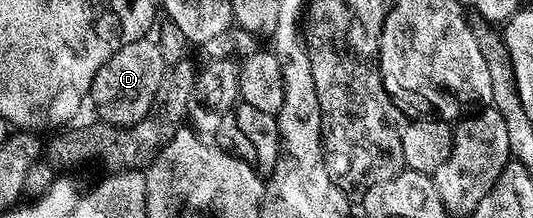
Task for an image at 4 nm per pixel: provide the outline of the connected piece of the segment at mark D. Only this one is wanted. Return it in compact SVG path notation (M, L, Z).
M152 38L136 39L131 41L131 45L123 45L123 49L119 49L119 53L115 53L115 57L95 73L88 98L91 103L93 99L96 118L115 127L130 127L143 121L155 101L155 93L159 93L166 70L163 53L159 53L159 45Z

